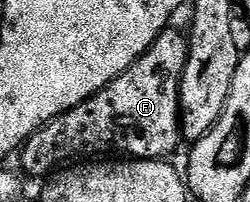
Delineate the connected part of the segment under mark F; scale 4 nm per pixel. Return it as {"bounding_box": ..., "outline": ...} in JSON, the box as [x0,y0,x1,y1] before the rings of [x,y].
{"bounding_box":[21,29,189,176],"outline":[[[174,29],[163,31],[157,41],[137,62],[121,77],[117,77],[105,89],[93,97],[81,101],[73,109],[61,113],[53,121],[45,124],[37,134],[32,135],[21,148],[23,167],[31,175],[50,176],[64,165],[76,161],[91,161],[96,157],[130,157],[131,159],[166,160],[181,144],[181,110],[180,91],[183,85],[183,74],[189,54],[189,39]]]}

